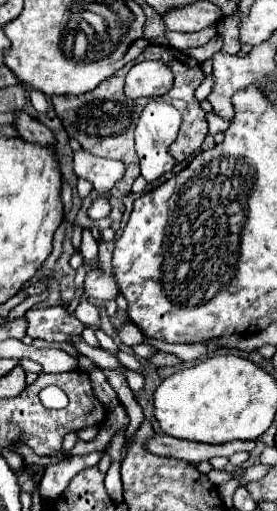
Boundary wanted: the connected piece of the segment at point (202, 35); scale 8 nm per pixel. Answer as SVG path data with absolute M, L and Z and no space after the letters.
M206 27L206 29L194 31L194 33L178 33L178 31L168 31L166 29L166 39L170 41L170 45L174 49L180 49L180 47L200 47L200 45L210 41L210 29L212 27Z

